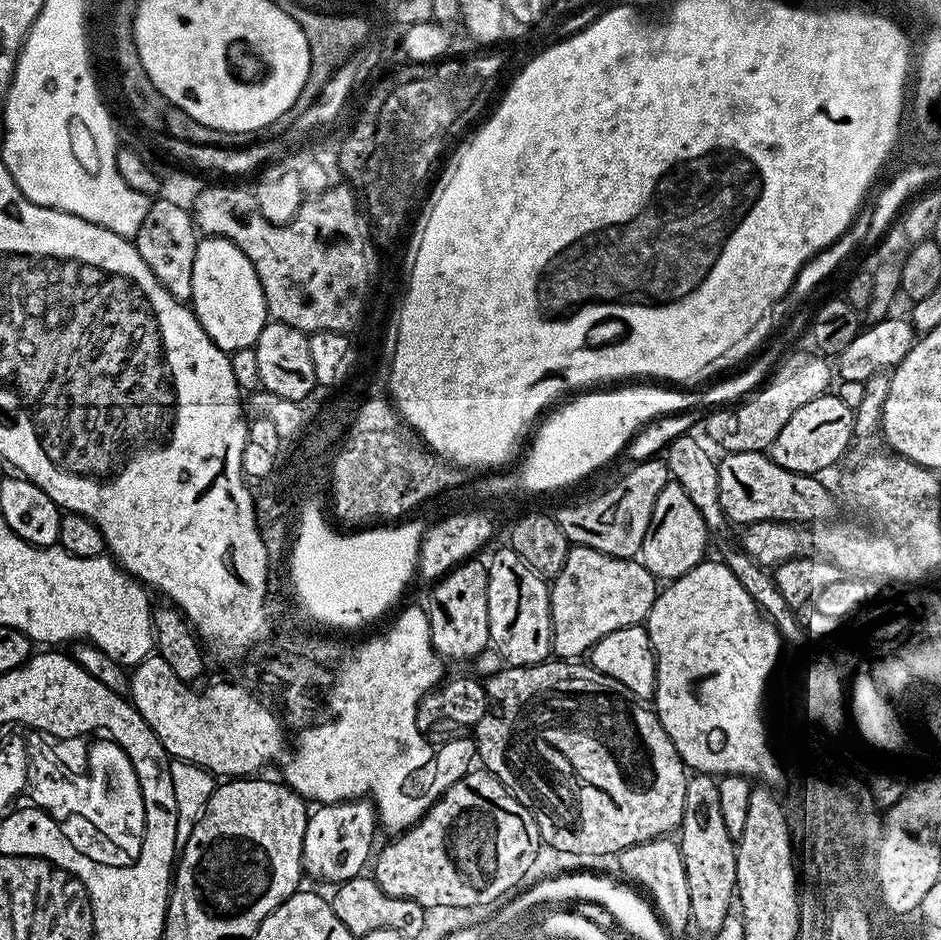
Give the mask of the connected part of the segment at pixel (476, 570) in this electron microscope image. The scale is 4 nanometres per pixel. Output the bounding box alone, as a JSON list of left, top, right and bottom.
[426,558,489,661]

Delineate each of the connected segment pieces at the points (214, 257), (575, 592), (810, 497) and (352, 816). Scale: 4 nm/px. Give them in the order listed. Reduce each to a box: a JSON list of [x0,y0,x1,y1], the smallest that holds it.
[[190,236,270,354],[548,547,658,661],[717,452,832,526],[302,799,378,884]]

